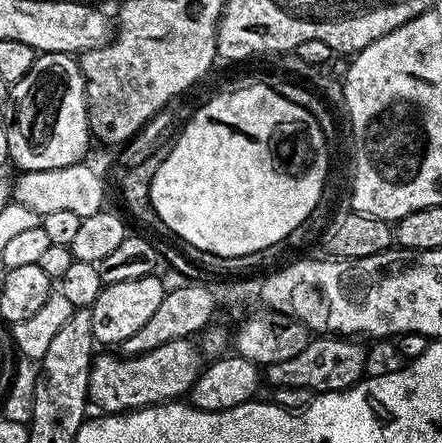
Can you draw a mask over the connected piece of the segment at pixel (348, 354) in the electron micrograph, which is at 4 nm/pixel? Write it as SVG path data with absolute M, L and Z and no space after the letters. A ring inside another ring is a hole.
M316 336L306 344L298 356L290 356L290 360L278 360L274 364L263 367L262 378L269 382L272 390L278 388L306 388L316 394L348 390L365 377L366 356L365 343L352 336Z

